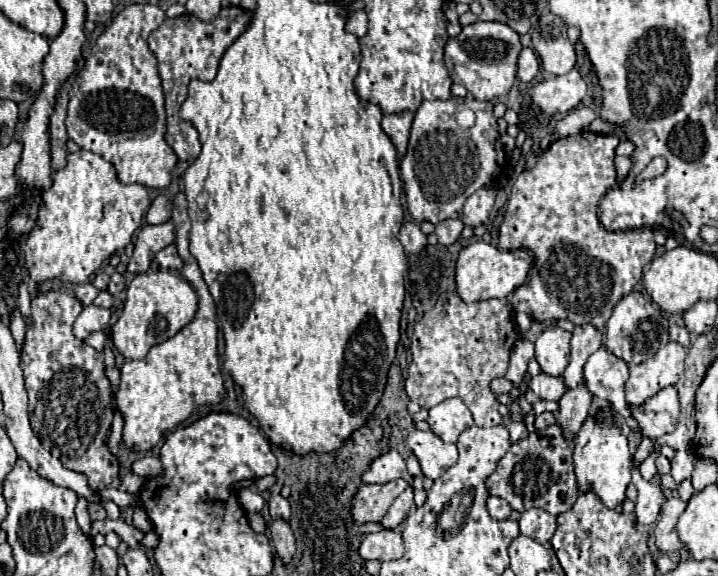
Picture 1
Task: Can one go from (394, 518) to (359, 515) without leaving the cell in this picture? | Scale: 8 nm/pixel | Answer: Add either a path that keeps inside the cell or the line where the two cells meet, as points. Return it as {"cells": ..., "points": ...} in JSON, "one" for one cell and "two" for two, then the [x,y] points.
{"cells":"two","points":[[381,524],[395,499],[408,486]]}

